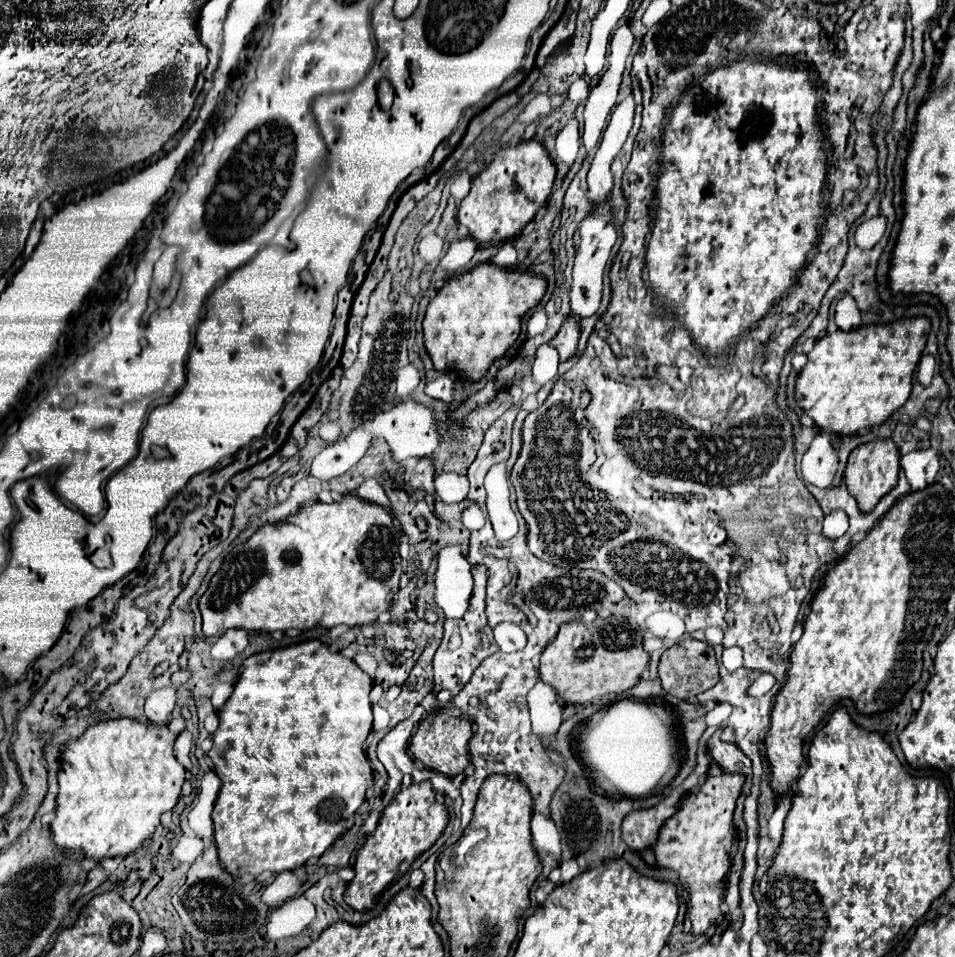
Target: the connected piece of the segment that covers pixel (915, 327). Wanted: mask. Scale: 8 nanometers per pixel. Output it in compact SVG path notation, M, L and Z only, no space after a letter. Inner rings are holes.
M911 318L911 320L897 320L893 324L861 326L851 332L837 330L833 334L827 334L825 338L815 342L815 348L807 356L805 368L797 376L795 384L797 406L809 414L817 430L835 436L853 436L883 424L897 408L901 408L907 402L911 394L913 372L923 356L929 330L931 322L927 318Z

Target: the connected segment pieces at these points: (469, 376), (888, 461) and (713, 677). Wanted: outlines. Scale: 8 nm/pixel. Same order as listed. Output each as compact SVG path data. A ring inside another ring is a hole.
M483 262L475 266L471 272L463 276L453 276L445 282L445 286L437 292L437 296L429 302L427 314L423 320L423 336L425 336L425 348L433 360L435 370L455 370L465 380L479 380L487 368L501 358L511 344L517 340L521 332L521 320L523 316L535 308L547 290L547 278L541 274L533 274L527 270L509 270L499 268L491 262Z
M875 440L875 442L859 446L857 450L853 450L849 454L843 482L845 482L847 490L851 492L851 496L855 496L861 512L873 510L877 506L877 502L897 486L899 458L901 458L901 454L897 452L897 446L893 444L893 440Z
M687 638L687 640L671 646L661 656L659 680L661 680L663 690L669 696L675 696L675 698L681 698L681 700L695 698L697 694L713 688L719 682L719 668L717 668L717 660L715 660L713 648L707 642L693 640L693 638Z

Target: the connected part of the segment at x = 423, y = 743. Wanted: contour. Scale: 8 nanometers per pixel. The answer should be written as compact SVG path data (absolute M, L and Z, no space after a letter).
M431 714L425 720L419 722L417 732L413 734L409 748L413 752L413 756L429 770L435 770L439 774L445 774L449 778L463 774L465 768L469 766L469 750L467 750L467 742L473 736L473 728L471 722L449 716L449 714Z

